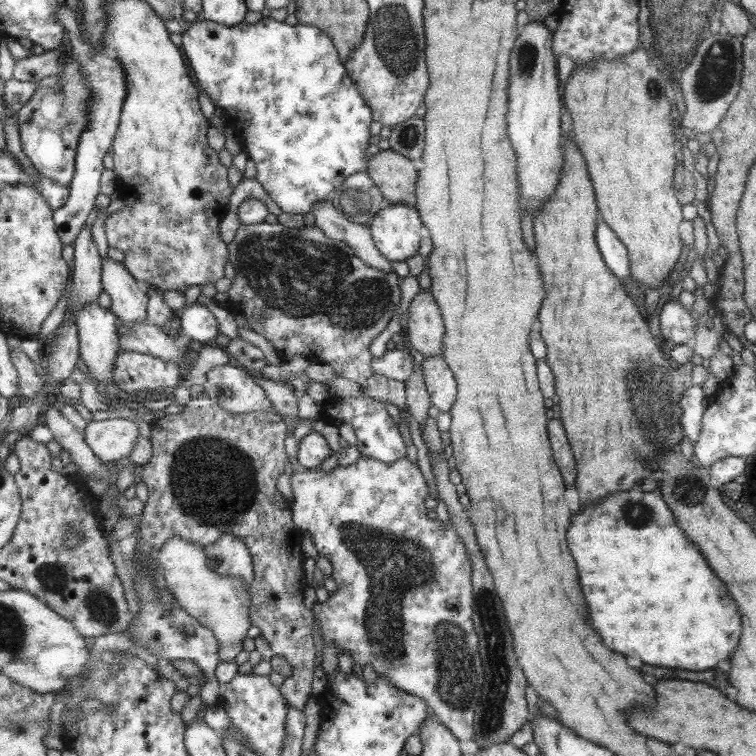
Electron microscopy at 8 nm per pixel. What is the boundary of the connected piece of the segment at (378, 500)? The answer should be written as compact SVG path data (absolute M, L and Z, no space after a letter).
M361 456L348 466L336 465L330 471L308 469L305 472L291 472L290 476L294 493L292 510L294 510L296 527L309 532L319 556L330 560L333 566L331 577L337 584L336 591L331 592L324 602L316 602L312 609L320 627L324 645L335 644L339 650L349 652L353 662L360 664L362 668L369 664L377 672L378 677L388 678L400 690L406 690L408 694L426 699L434 718L445 724L447 730L450 730L458 741L461 743L472 741L475 737L475 710L482 700L483 684L486 681L486 671L483 667L482 655L479 653L479 635L474 627L474 566L467 546L463 544L463 539L458 536L458 533L450 530L446 538L446 530L434 528L436 522L426 515L424 499L429 496L428 485L418 465L412 463L407 456L392 463Z

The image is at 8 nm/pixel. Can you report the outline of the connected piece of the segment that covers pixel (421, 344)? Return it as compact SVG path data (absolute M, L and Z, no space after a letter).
M421 289L410 302L407 330L410 344L425 358L440 356L446 326L434 294Z

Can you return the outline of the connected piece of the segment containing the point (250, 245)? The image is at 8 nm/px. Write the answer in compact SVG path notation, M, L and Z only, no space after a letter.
M279 222L268 224L240 225L234 240L228 245L231 251L229 262L236 270L236 280L225 297L235 311L246 317L246 326L264 336L283 361L296 354L310 363L324 363L331 366L338 377L356 382L364 397L378 402L394 404L406 409L407 391L405 384L383 375L374 374L370 368L370 342L388 326L400 308L400 282L396 274L376 270L368 266L348 246L348 243L330 240L319 227L284 227Z

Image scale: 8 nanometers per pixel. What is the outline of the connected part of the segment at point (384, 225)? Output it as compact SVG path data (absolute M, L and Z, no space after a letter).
M392 203L384 206L369 226L375 248L390 262L406 262L419 253L422 221L414 206Z

